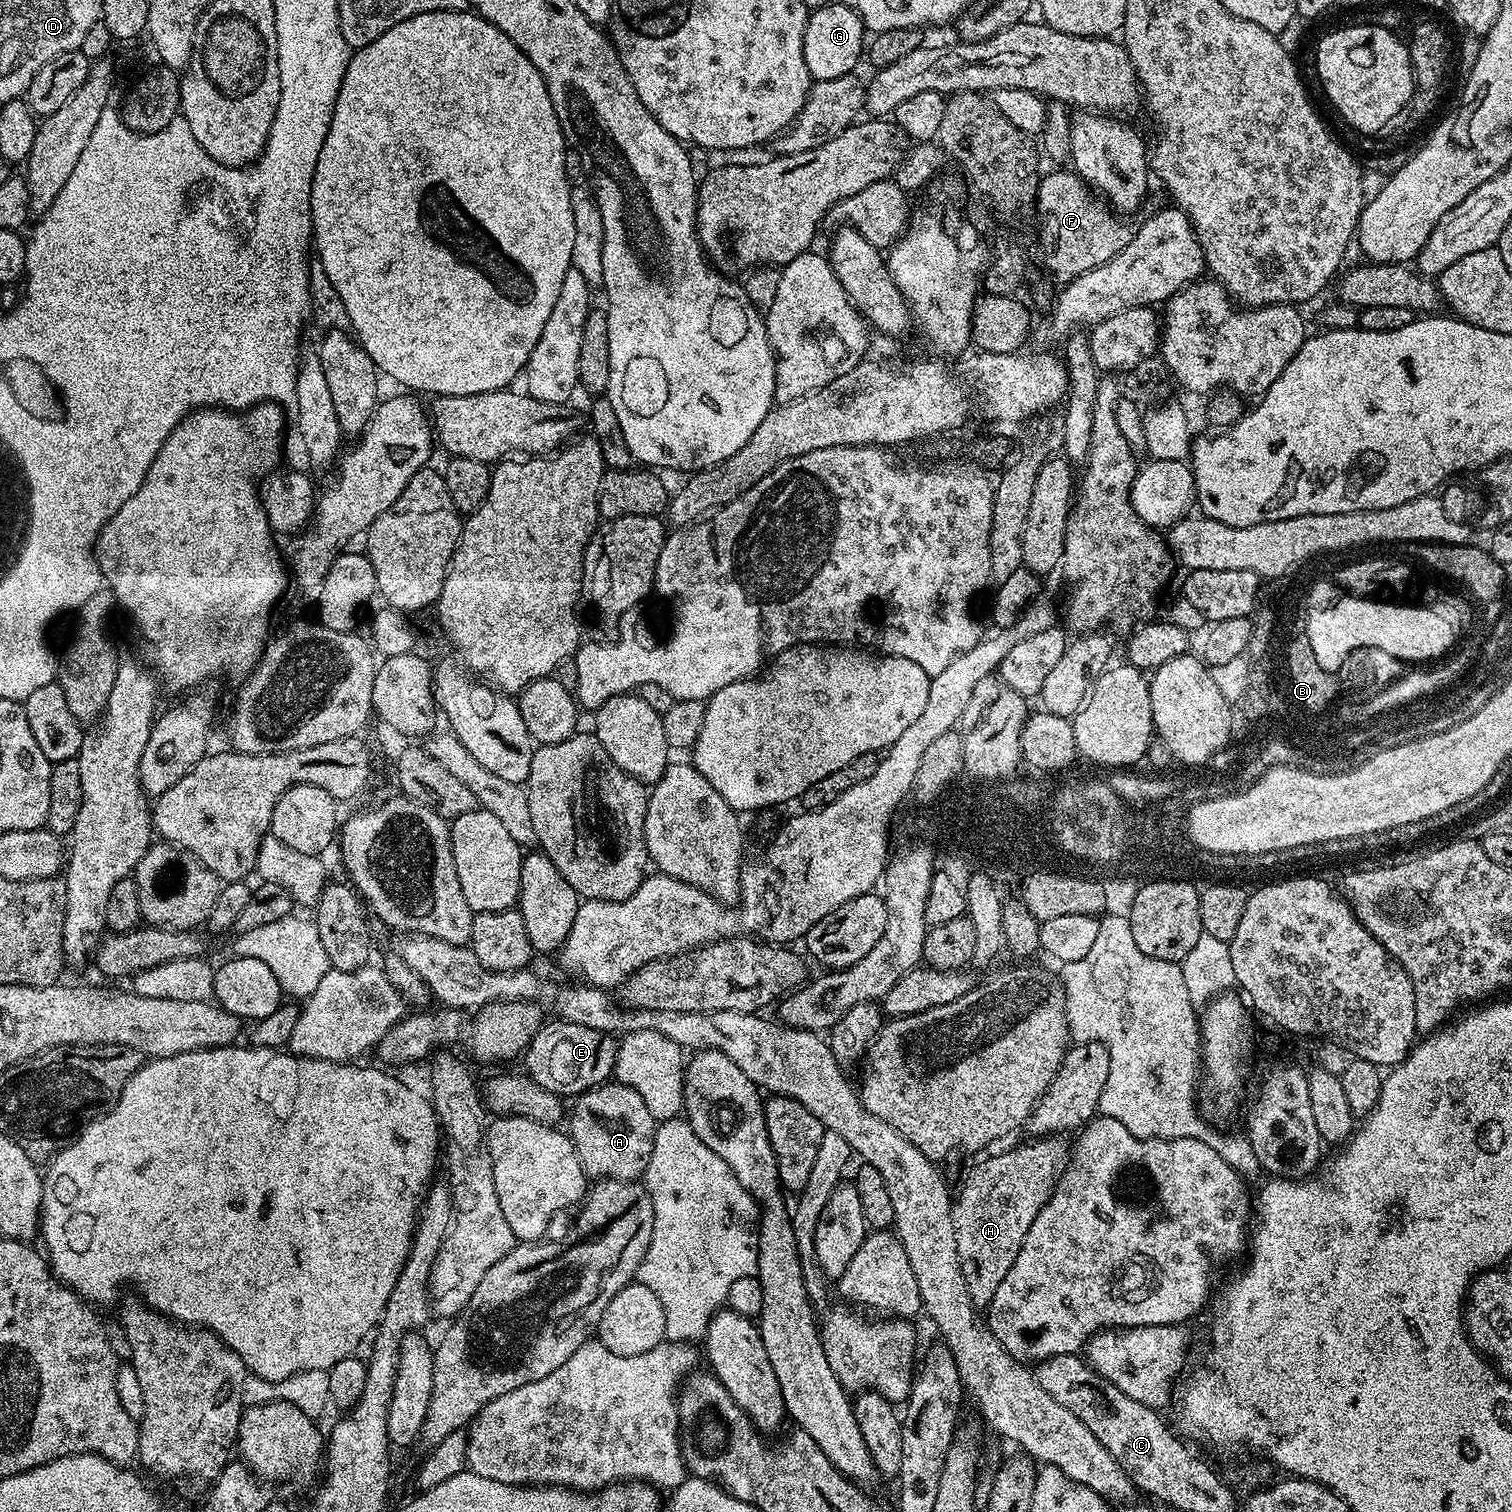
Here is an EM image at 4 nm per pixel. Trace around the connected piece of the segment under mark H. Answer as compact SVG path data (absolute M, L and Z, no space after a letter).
M1055 1135L1036 1138L1031 1141L1033 1144L1024 1144L1021 1148L1010 1149L1009 1152L1000 1152L997 1156L974 1165L972 1173L965 1178L960 1193L955 1193L952 1205L954 1238L958 1242L958 1258L973 1308L987 1309L988 1303L998 1291L998 1285L1002 1283L1002 1278L1010 1274L1010 1266L1014 1266L1014 1258L1018 1258L1018 1250L1022 1250L1022 1242L1030 1226L1034 1226L1034 1218L1038 1218L1040 1208L1052 1197L1056 1182L1070 1159L1069 1145L1064 1145L1060 1140L1063 1139Z

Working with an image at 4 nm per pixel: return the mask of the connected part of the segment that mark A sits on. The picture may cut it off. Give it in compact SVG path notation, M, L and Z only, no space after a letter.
M605 1082L575 1097L567 1117L567 1135L576 1147L585 1176L596 1180L639 1181L654 1150L656 1121L637 1090L617 1082Z

